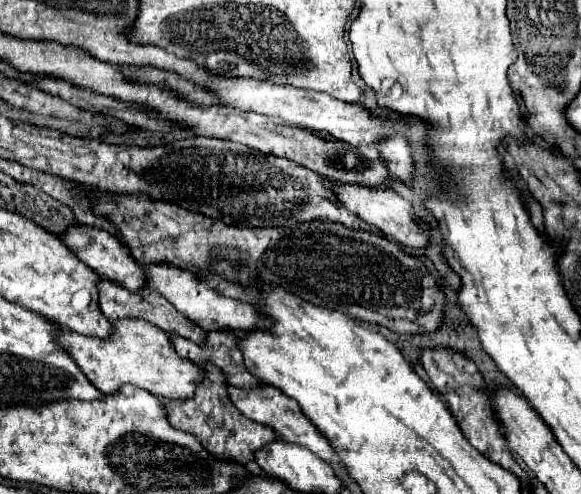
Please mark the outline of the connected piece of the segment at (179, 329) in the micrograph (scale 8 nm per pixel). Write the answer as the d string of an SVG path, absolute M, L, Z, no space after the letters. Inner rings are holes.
M99 280L99 308L103 312L103 316L113 324L117 320L123 320L123 318L143 318L151 324L155 324L157 328L165 330L165 332L171 332L171 334L179 334L179 336L185 336L185 338L191 338L193 342L201 344L205 340L205 332L201 328L197 328L195 324L191 324L191 320L183 318L175 306L161 294L157 294L155 290L151 288L141 288L137 292L131 292L123 286L119 286L117 282L111 282L111 280Z

